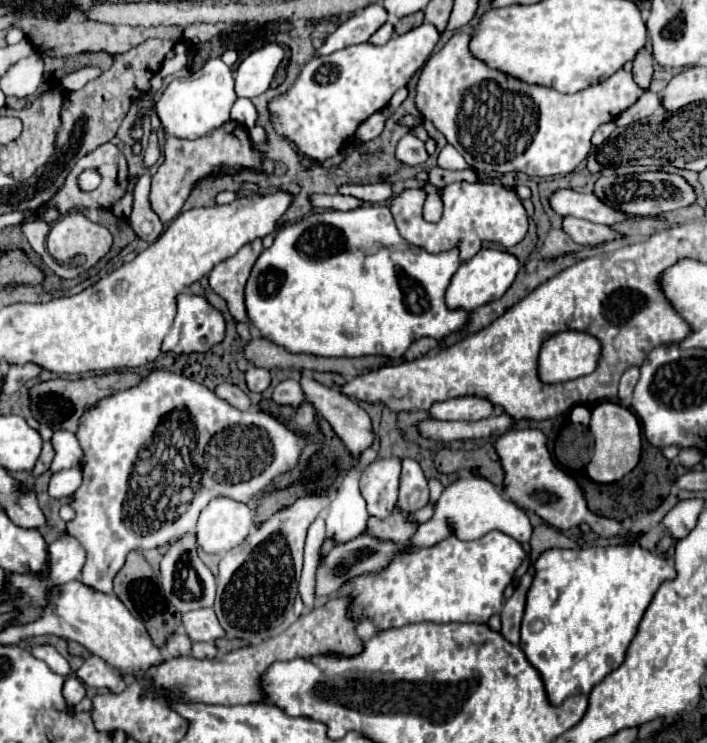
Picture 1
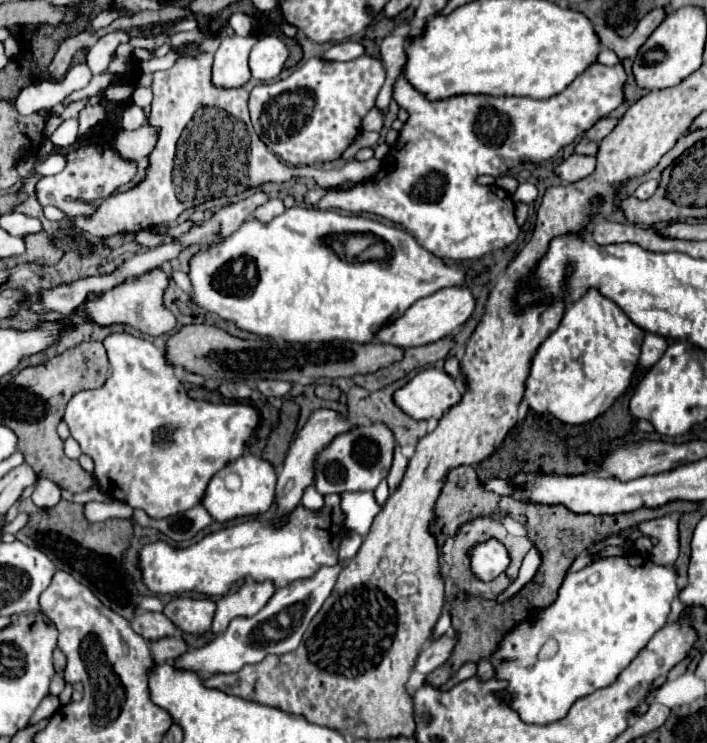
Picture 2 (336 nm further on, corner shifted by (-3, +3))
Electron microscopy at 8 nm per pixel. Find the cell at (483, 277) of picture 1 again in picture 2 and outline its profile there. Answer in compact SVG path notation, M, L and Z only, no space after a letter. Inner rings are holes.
M467 284L441 288L435 294L431 294L429 298L417 300L399 320L395 320L387 328L383 328L377 334L377 340L389 342L389 344L395 344L395 346L401 346L401 348L431 344L431 342L437 342L437 340L457 332L467 322L467 318L473 314L473 310L475 310L475 296L473 296L473 292Z

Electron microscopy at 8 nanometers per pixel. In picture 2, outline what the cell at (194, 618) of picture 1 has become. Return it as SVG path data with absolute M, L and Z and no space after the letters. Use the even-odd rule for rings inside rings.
M177 596L165 606L163 614L183 632L205 634L207 630L211 630L215 602L211 598Z

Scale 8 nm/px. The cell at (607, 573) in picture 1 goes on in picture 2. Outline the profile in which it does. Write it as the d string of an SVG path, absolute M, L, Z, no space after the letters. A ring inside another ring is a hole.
M597 556L583 570L567 572L557 600L545 608L537 622L519 624L513 632L503 638L501 648L491 656L495 666L495 676L507 680L507 690L503 696L511 702L521 716L521 720L529 724L551 724L553 720L561 720L567 716L571 704L595 692L597 688L609 686L623 668L647 646L657 630L661 630L667 622L667 614L671 610L671 602L677 596L677 574L671 566L659 566L651 558L643 558L639 566L633 566L629 556ZM547 640L557 640L559 648L553 656L539 656L541 648Z

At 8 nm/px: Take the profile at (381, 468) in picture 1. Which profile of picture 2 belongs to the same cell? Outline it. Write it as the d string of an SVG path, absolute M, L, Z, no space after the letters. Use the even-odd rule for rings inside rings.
M383 424L355 426L351 432L337 436L315 460L315 470L317 470L315 488L321 494L375 490L377 484L389 474L391 460L393 460L393 448L395 448L393 432L387 430Z

